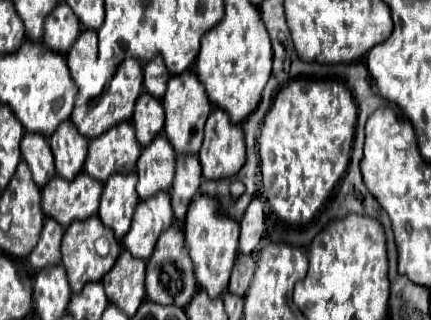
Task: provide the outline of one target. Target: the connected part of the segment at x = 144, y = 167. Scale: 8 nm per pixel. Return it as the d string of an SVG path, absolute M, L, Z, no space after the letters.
M161 133L149 147L143 147L137 161L137 193L141 199L149 199L159 191L169 191L175 175L175 151L167 137Z

